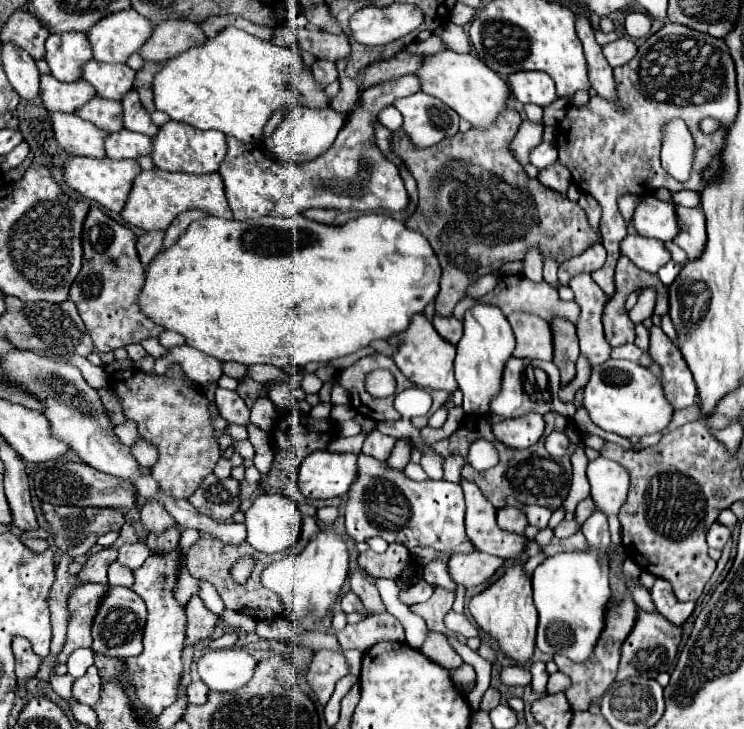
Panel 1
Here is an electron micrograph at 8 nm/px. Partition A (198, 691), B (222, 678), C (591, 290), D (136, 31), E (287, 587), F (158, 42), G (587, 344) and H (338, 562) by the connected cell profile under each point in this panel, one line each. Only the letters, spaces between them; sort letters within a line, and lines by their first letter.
A
B
C G
D
E H
F

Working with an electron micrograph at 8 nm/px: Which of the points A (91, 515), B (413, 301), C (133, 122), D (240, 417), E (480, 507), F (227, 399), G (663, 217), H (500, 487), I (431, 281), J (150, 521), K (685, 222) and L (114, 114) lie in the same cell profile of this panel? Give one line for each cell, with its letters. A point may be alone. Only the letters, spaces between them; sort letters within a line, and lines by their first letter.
A
B I
C
D F
E
G
H
J
K
L

